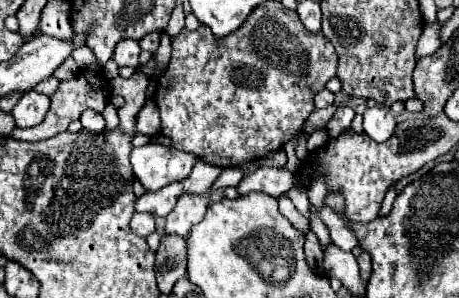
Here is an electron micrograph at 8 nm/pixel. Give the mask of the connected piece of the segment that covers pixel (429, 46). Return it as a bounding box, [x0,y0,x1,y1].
[416,23,440,59]

